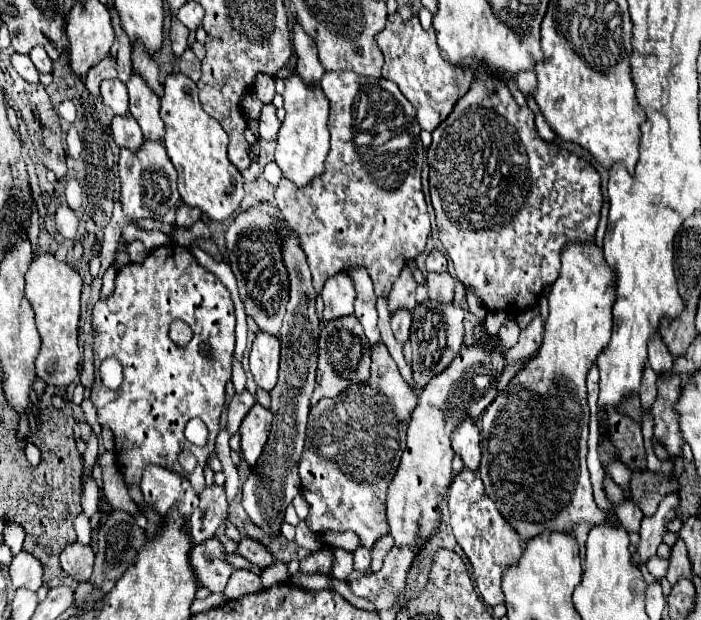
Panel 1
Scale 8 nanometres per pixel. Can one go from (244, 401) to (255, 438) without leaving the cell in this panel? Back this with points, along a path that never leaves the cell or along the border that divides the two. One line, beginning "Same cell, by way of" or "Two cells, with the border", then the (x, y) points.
Two cells, with the border (239, 433), (241, 422), (243, 422), (246, 413), (248, 413), (248, 411), (257, 403)

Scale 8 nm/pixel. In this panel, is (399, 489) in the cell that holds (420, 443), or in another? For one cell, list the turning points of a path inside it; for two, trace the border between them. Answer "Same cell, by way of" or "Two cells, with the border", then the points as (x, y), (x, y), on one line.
Same cell, by way of (413, 466)

